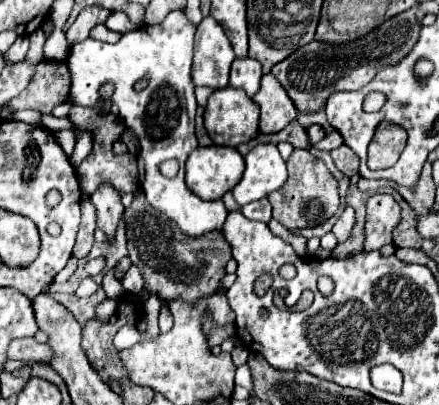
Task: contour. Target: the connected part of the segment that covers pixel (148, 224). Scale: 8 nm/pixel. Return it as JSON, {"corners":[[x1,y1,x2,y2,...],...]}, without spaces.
{"corners":[[142,191,136,193,122,219,126,223,128,257,140,269,144,277,144,291,148,295,156,295,160,301,178,299,184,303,196,303,198,299,214,293,224,293,220,281,226,275,226,263,232,255,226,257,226,239,220,231,210,231,194,239,182,235,182,231,168,217,162,217,162,213,150,209]]}

